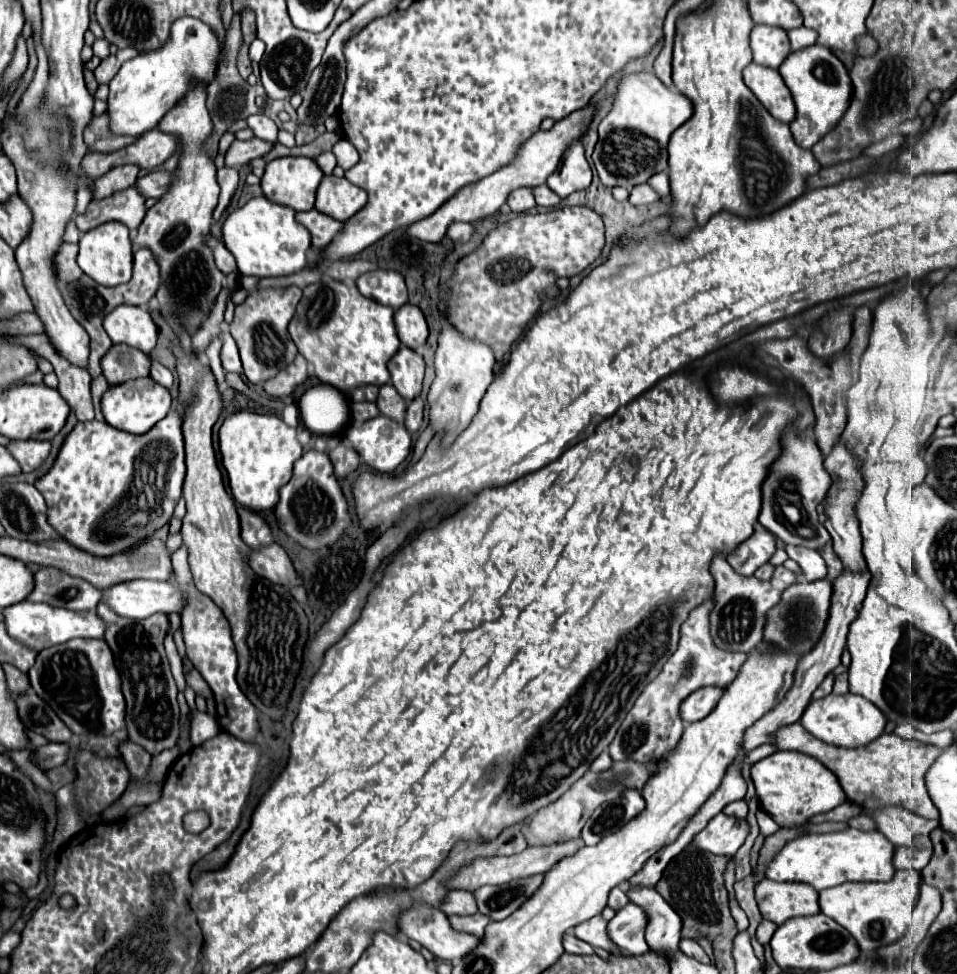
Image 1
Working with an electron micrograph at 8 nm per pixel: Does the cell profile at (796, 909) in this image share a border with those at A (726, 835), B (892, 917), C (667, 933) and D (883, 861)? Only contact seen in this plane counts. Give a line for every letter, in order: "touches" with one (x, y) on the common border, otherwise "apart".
A: apart
B: touches (818, 902)
C: apart
D: touches (793, 881)

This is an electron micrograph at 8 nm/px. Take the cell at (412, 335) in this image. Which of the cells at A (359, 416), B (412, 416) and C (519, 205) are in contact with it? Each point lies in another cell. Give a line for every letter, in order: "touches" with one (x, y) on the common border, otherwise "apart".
A: apart
B: apart
C: apart

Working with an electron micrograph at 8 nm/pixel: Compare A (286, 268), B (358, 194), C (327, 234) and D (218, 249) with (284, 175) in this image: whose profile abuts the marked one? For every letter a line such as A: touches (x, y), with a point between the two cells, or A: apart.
A: touches (279, 203)
B: touches (317, 191)
C: touches (306, 210)
D: apart

